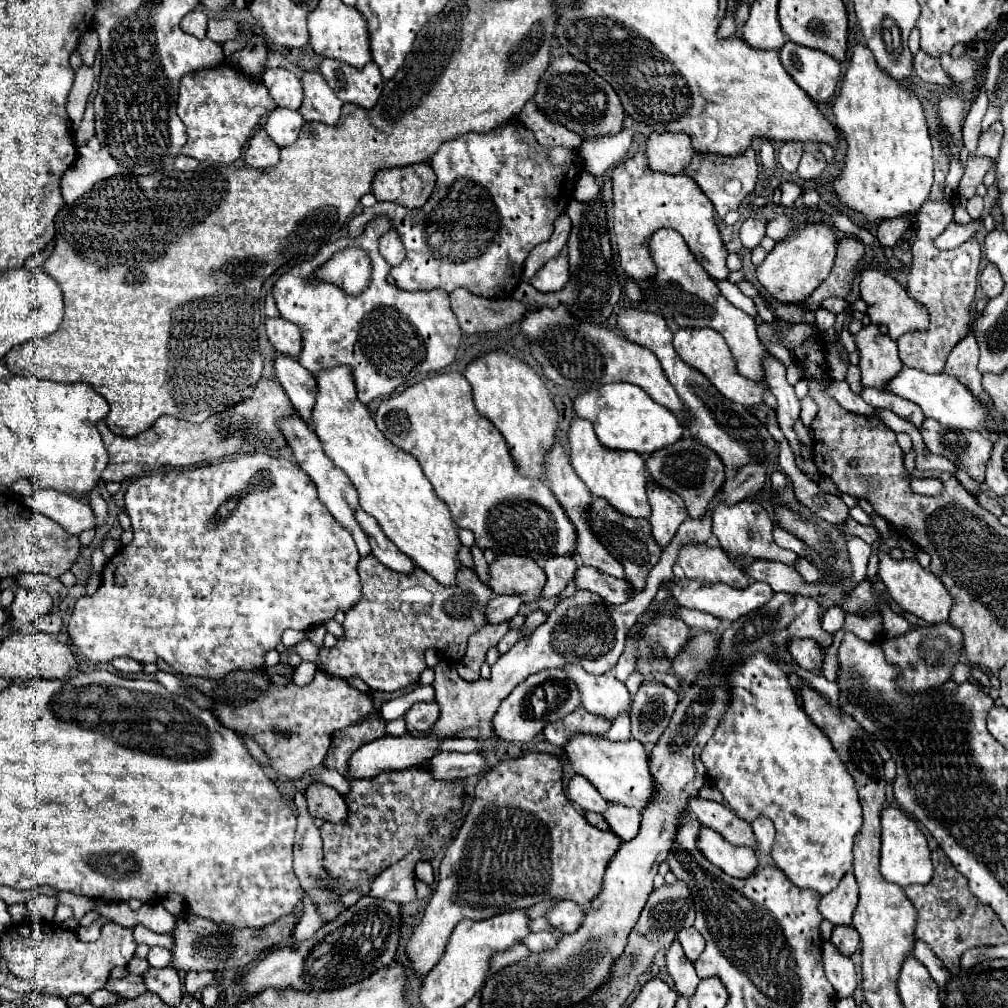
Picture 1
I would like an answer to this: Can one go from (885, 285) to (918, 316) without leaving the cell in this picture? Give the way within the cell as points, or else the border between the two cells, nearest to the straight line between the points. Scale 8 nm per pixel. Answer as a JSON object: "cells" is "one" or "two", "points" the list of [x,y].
{"cells":"one","points":[[911,311]]}

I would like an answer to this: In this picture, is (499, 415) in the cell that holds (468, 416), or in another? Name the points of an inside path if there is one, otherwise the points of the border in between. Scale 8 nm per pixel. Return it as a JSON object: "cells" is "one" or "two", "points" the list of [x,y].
{"cells":"two","points":[[463,373],[472,386],[475,408],[477,408],[479,414],[488,418],[497,427],[497,430],[503,434],[519,470],[525,476],[542,478]]}

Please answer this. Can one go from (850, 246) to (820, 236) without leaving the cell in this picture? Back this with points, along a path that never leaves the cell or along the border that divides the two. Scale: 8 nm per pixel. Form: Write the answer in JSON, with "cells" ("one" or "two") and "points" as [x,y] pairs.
{"cells":"two","points":[[798,304],[805,300],[805,298],[808,298],[831,273],[835,263],[840,236]]}

